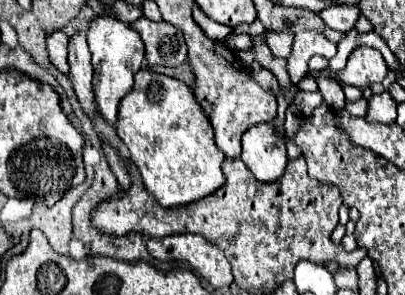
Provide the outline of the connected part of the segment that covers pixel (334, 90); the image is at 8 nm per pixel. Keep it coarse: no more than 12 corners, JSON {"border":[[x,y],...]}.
{"border":[[308,72],[316,78],[324,100],[336,110],[344,108],[346,98],[340,84],[324,72]]}

